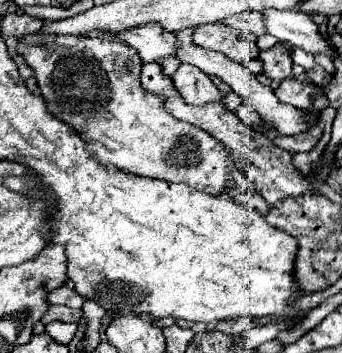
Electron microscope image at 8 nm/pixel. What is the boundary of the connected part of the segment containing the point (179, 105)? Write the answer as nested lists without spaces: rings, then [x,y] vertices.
[[[150,62],[150,64],[142,64],[142,72],[140,72],[140,82],[142,82],[142,88],[146,92],[152,92],[156,96],[160,96],[164,100],[164,108],[178,120],[184,120],[184,122],[190,122],[202,130],[206,130],[210,136],[214,136],[218,142],[224,144],[224,148],[230,152],[230,156],[234,160],[238,160],[242,164],[242,170],[244,170],[244,176],[252,180],[254,188],[258,188],[258,194],[272,206],[276,202],[280,202],[282,198],[286,196],[298,196],[298,194],[304,194],[308,190],[312,190],[310,182],[302,176],[296,174],[294,166],[292,166],[292,154],[278,148],[276,144],[272,144],[266,136],[258,134],[258,132],[252,132],[246,124],[242,124],[242,120],[234,114],[234,112],[228,112],[222,104],[204,104],[200,108],[196,106],[190,106],[182,100],[182,96],[178,94],[178,90],[174,88],[172,80],[168,76],[162,74],[162,68],[160,64],[156,62]]]

